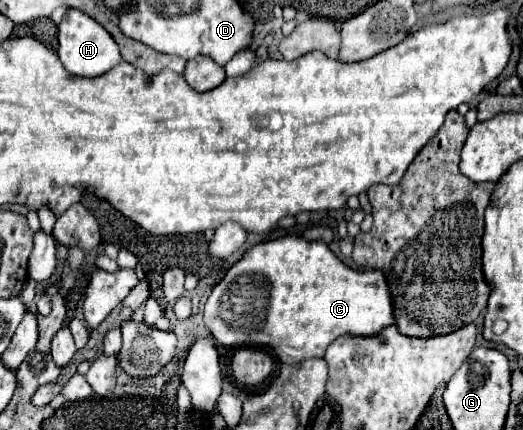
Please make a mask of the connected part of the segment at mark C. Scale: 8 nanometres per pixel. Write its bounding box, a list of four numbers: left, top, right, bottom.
[204,235,394,365]

